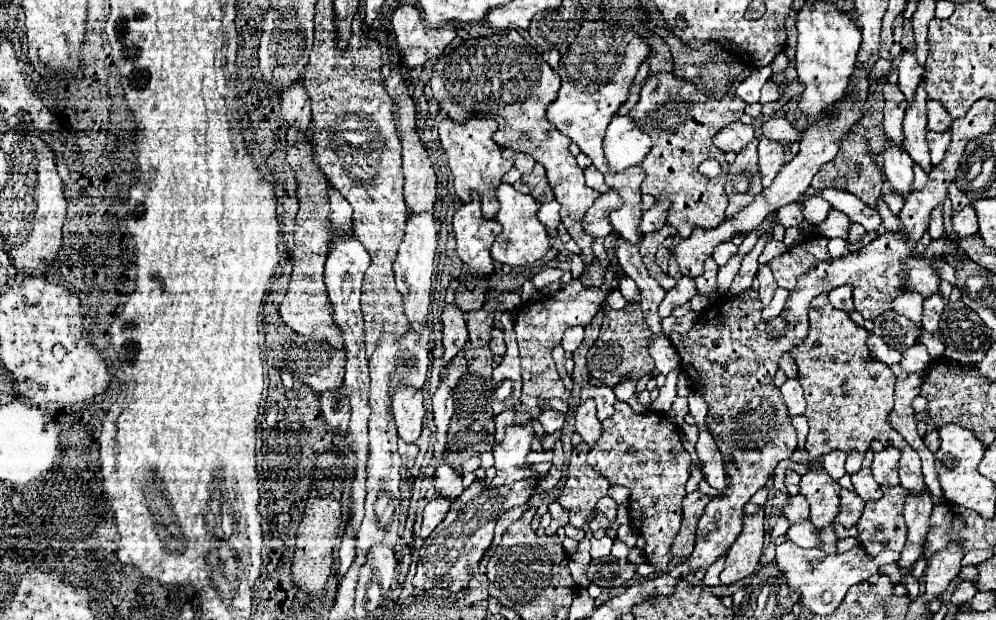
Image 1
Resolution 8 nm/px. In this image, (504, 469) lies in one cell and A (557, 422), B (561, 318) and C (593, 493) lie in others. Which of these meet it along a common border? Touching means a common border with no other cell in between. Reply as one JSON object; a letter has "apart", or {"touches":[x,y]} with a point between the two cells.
{"A":{"touches":[541,426]},"B":{"touches":[525,422]},"C":"apart"}

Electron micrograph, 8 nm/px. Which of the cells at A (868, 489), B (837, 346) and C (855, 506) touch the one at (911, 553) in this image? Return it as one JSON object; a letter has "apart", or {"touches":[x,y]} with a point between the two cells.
{"A":"apart","B":{"touches":[916,491]},"C":"apart"}

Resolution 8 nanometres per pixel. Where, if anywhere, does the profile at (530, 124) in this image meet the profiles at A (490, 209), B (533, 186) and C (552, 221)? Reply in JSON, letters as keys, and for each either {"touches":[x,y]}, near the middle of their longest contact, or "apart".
{"A":{"touches":[481,117]},"B":{"touches":[552,190]},"C":{"touches":[560,208]}}

